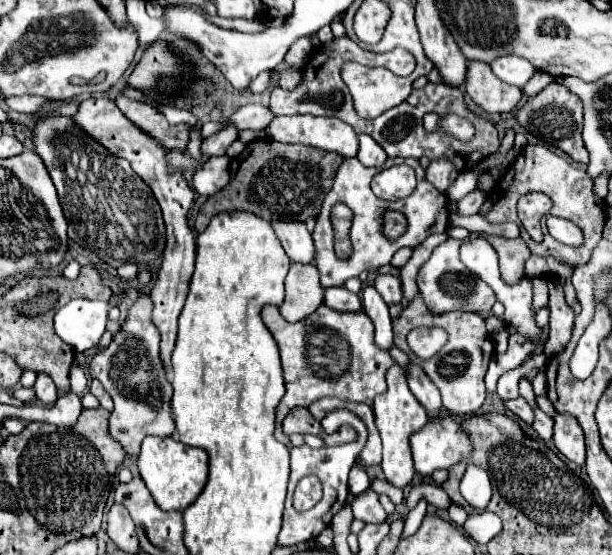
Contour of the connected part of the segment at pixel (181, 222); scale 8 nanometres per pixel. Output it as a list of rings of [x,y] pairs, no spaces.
[[[105,96],[83,100],[79,106],[79,112],[73,116],[73,122],[87,136],[91,136],[103,148],[107,148],[111,154],[131,162],[131,168],[153,190],[153,194],[161,206],[163,220],[167,226],[167,248],[163,252],[163,264],[157,274],[157,282],[151,290],[151,300],[153,300],[153,322],[155,322],[157,330],[161,332],[161,360],[165,362],[165,368],[171,374],[169,358],[171,358],[171,352],[173,352],[173,346],[177,340],[177,318],[183,310],[183,304],[187,298],[187,286],[189,286],[193,266],[195,266],[195,238],[187,226],[187,212],[193,204],[195,194],[183,174],[173,174],[173,176],[165,174],[165,148],[157,146],[157,142],[153,142],[153,138],[149,138],[147,134],[141,134],[139,130],[135,130],[133,122],[129,122],[121,114],[121,110],[117,110],[113,100],[109,100]]]

